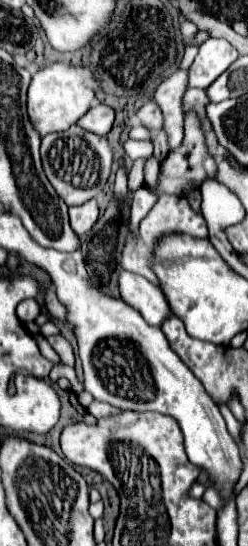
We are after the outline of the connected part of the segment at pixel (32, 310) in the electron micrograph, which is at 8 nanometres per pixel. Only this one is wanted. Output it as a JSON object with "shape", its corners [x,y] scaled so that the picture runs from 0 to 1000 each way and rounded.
{"shape":[[[109,546],[93,553],[69,557],[69,579],[85,590],[109,590],[109,586],[141,586],[157,575],[157,557],[133,549],[133,546]]]}

